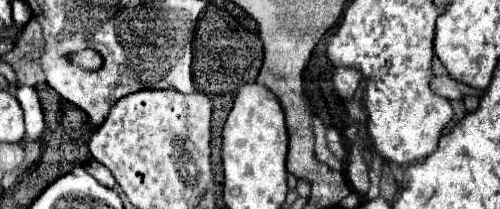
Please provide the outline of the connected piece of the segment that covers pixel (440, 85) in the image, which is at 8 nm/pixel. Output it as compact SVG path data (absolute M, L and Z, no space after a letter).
M435 76L433 78L433 82L431 82L431 86L433 86L433 90L437 90L437 94L441 94L441 96L445 96L445 98L449 98L449 100L463 100L467 94L469 96L483 96L483 92L479 92L479 90L473 90L473 88L469 88L469 86L465 86L465 84L461 84L461 82L457 82L457 80L453 80L453 78L449 78L449 76Z

